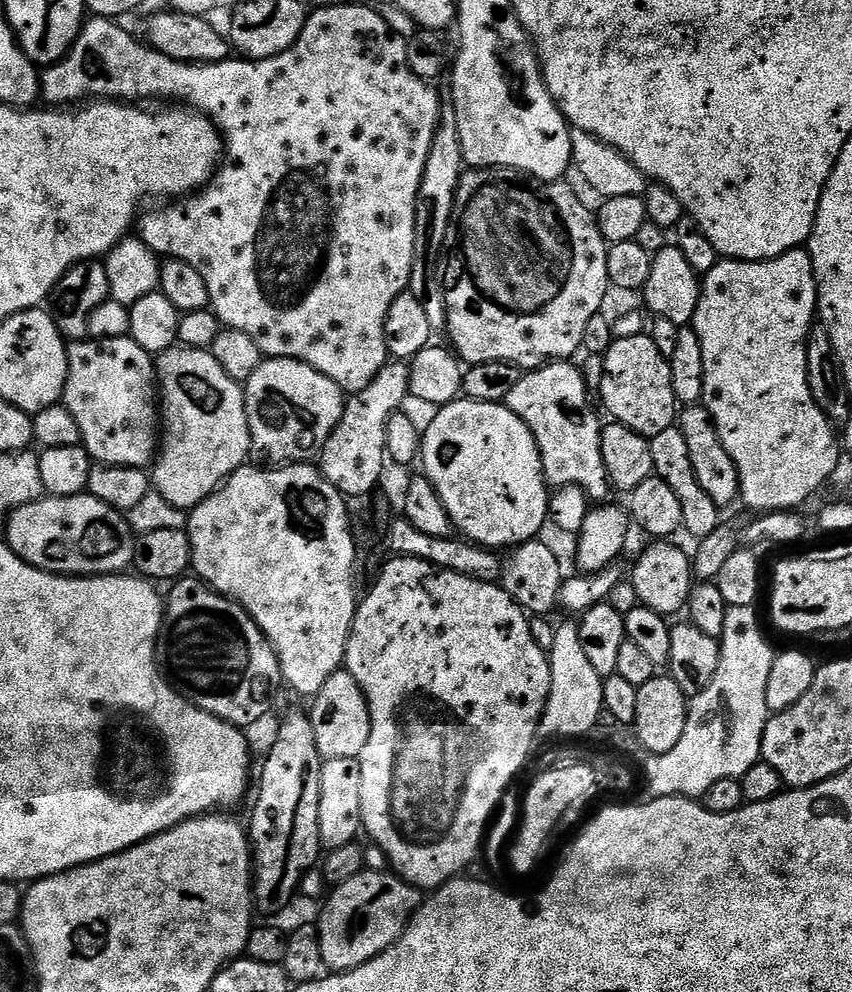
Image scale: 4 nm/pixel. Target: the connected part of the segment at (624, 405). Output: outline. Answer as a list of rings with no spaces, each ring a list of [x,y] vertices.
[[[651,335],[613,339],[602,359],[604,377],[598,395],[604,399],[604,408],[615,423],[625,424],[639,436],[649,438],[677,423],[678,405],[670,378],[669,357],[663,356],[658,346],[654,346]]]

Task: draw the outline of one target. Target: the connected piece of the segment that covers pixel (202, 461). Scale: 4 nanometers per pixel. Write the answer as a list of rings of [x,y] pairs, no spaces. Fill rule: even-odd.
[[[174,347],[169,352],[159,353],[155,365],[158,392],[162,397],[162,439],[150,468],[150,479],[154,491],[170,505],[191,510],[215,492],[233,472],[245,467],[249,459],[252,443],[244,409],[244,389],[218,366],[211,351],[202,348]]]

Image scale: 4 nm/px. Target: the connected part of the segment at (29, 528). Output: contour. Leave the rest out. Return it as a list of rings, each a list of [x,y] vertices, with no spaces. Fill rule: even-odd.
[[[87,494],[35,500],[33,504],[14,509],[8,515],[6,527],[6,543],[14,555],[44,572],[66,576],[124,574],[138,556],[138,540],[125,513]]]

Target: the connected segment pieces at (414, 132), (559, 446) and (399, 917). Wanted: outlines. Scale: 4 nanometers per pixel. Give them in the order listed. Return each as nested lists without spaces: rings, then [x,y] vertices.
[[[353,2],[350,6],[316,8],[313,13],[313,16],[311,13],[311,15],[305,19],[302,34],[296,39],[294,46],[290,46],[290,50],[286,50],[274,58],[266,58],[265,60],[229,58],[217,64],[187,64],[186,62],[178,62],[174,58],[166,58],[166,54],[154,50],[147,43],[141,42],[141,44],[139,44],[139,42],[120,25],[123,23],[106,16],[92,16],[91,18],[85,19],[84,24],[80,28],[78,38],[73,42],[72,49],[69,50],[68,55],[63,56],[56,64],[47,65],[47,67],[41,71],[40,100],[43,101],[43,103],[48,103],[45,104],[48,106],[72,106],[77,102],[87,101],[89,98],[103,98],[117,102],[148,102],[144,100],[160,100],[156,102],[179,102],[181,105],[187,106],[207,116],[208,119],[215,124],[216,129],[222,137],[222,163],[220,167],[217,168],[216,175],[213,176],[199,192],[183,198],[173,199],[163,206],[153,207],[156,208],[153,212],[146,213],[147,211],[145,211],[138,220],[138,239],[146,246],[150,246],[150,250],[156,253],[157,256],[170,260],[181,260],[182,262],[186,262],[186,266],[194,266],[194,270],[198,270],[198,275],[202,278],[202,282],[206,282],[210,310],[220,319],[220,323],[223,327],[242,330],[242,334],[254,338],[254,343],[257,344],[258,350],[265,357],[279,358],[281,360],[301,360],[304,364],[309,364],[311,368],[318,370],[326,378],[330,378],[334,381],[345,394],[351,394],[353,392],[366,390],[366,386],[370,386],[370,382],[374,382],[376,375],[384,369],[385,364],[389,363],[390,360],[388,347],[386,346],[386,334],[384,333],[386,314],[390,310],[394,298],[398,298],[404,292],[409,291],[412,282],[412,267],[414,266],[414,210],[418,202],[418,186],[422,182],[422,170],[426,170],[426,158],[430,158],[430,146],[434,142],[434,134],[436,133],[437,126],[440,124],[440,101],[442,96],[441,93],[438,94],[432,89],[435,87],[433,87],[429,81],[418,78],[418,74],[414,74],[414,70],[410,70],[410,66],[408,65],[408,40],[392,32],[388,23],[380,17],[380,13],[375,7],[373,9],[367,8],[366,5],[360,4],[360,2]]]
[[[553,362],[545,364],[543,368],[525,371],[518,386],[510,390],[506,403],[514,414],[518,414],[518,418],[522,418],[522,422],[526,422],[530,434],[534,434],[542,458],[544,479],[549,485],[556,490],[568,486],[580,487],[584,489],[589,501],[604,502],[609,499],[607,496],[610,488],[606,466],[602,462],[602,420],[596,417],[596,412],[592,409],[592,400],[588,395],[590,389],[584,380],[583,371],[577,365],[575,368],[572,362]]]
[[[371,870],[359,872],[357,876],[350,878],[350,882],[335,885],[331,892],[327,897],[328,905],[325,906],[320,920],[318,919],[318,927],[324,966],[333,973],[354,970],[386,951],[403,934],[405,928],[408,927],[409,920],[416,915],[416,909],[422,903],[421,889],[412,887],[411,884],[388,870],[385,872],[371,872]]]

